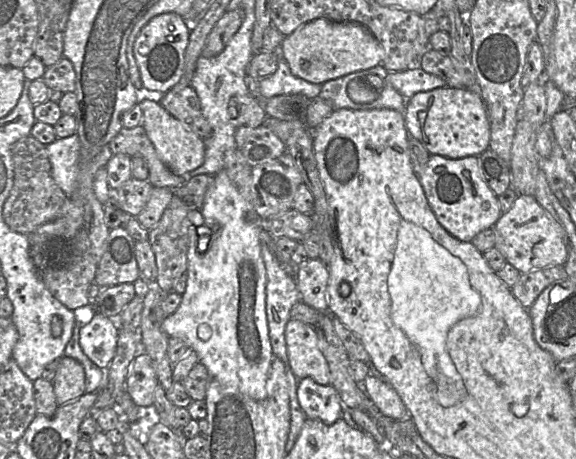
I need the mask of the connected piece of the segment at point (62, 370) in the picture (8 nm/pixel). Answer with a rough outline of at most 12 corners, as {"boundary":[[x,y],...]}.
{"boundary":[[63,356],[52,384],[59,406],[86,393],[83,366]]}

